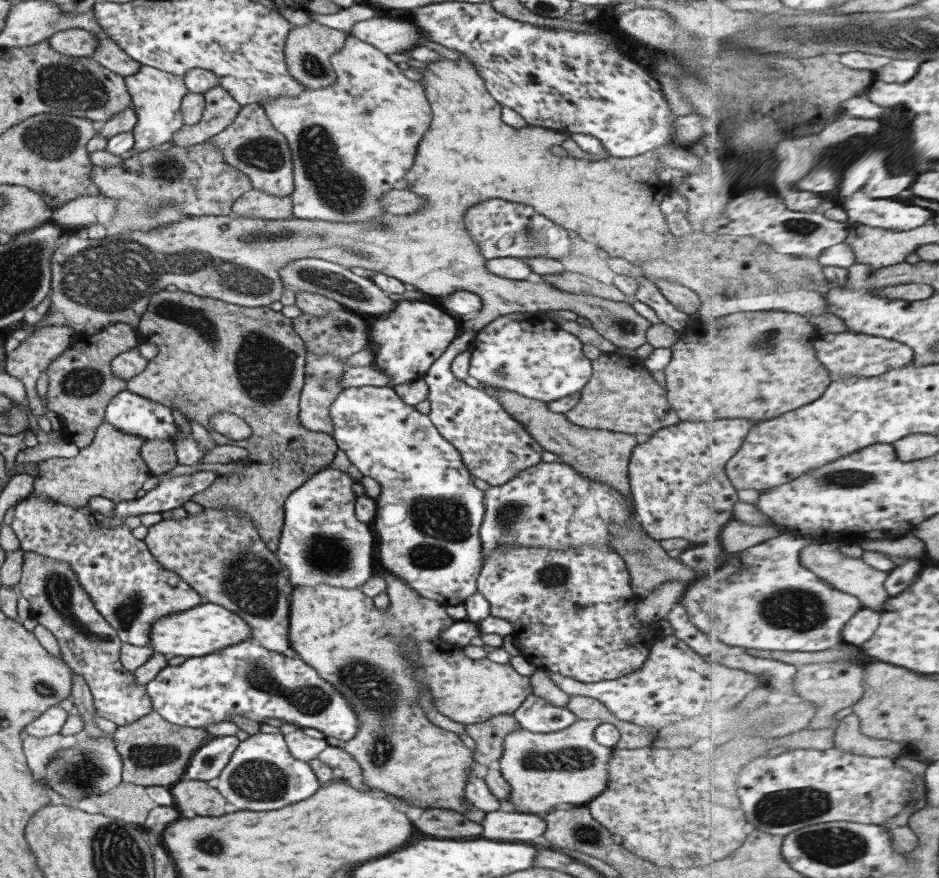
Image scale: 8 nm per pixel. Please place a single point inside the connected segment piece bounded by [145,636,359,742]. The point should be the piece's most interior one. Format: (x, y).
(245, 679)

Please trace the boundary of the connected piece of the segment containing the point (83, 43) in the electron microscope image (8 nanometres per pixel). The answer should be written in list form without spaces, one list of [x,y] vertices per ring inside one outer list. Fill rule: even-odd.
[[[80,28],[57,31],[47,40],[55,52],[72,57],[91,57],[95,42],[95,33]]]

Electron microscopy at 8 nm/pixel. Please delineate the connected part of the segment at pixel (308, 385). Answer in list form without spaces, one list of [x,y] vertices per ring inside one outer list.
[[[306,351],[306,353],[307,360],[305,360],[304,364],[304,379],[298,399],[297,418],[305,429],[313,432],[322,432],[331,437],[333,425],[331,425],[331,417],[329,417],[329,408],[335,401],[335,398],[338,398],[341,390],[344,389],[339,380],[341,380],[341,376],[347,369],[345,360],[329,353],[317,354],[311,351]]]

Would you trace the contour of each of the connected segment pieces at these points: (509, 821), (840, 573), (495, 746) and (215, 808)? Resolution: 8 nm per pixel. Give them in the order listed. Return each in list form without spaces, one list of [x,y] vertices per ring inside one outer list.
[[[491,812],[479,824],[482,826],[481,836],[483,838],[493,838],[493,840],[533,840],[539,838],[545,830],[545,822],[541,816],[535,814],[513,814],[513,812]]]
[[[813,542],[813,546],[807,546],[805,550],[799,551],[801,566],[822,576],[835,588],[859,597],[867,608],[883,610],[883,604],[889,600],[889,594],[885,590],[885,580],[887,580],[889,572],[881,572],[881,570],[865,564],[862,558],[843,556],[842,551],[839,550],[839,544],[843,544],[843,542]]]
[[[498,714],[487,720],[465,725],[465,733],[473,740],[472,758],[485,767],[502,756],[502,741],[507,733],[519,729],[510,714]]]
[[[181,778],[170,786],[173,807],[177,810],[191,810],[196,816],[219,816],[225,814],[227,802],[216,788],[203,781]]]

